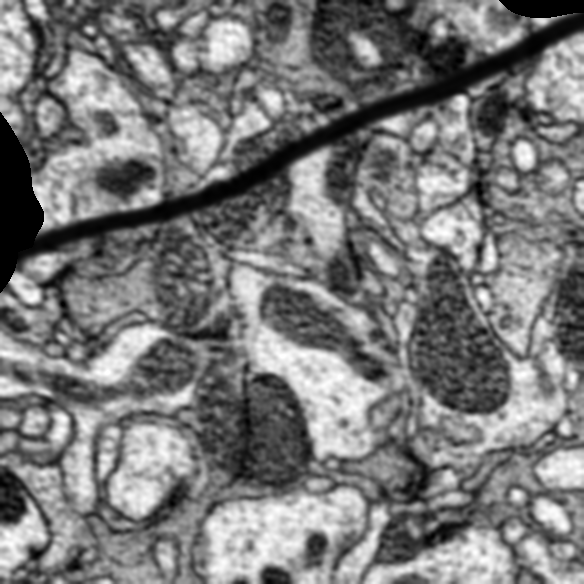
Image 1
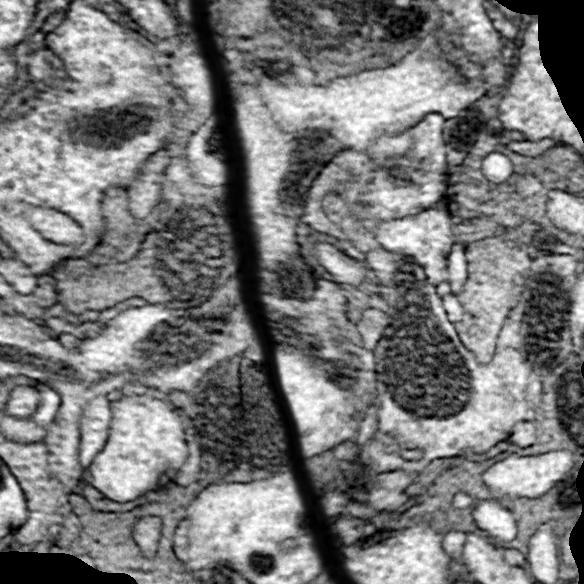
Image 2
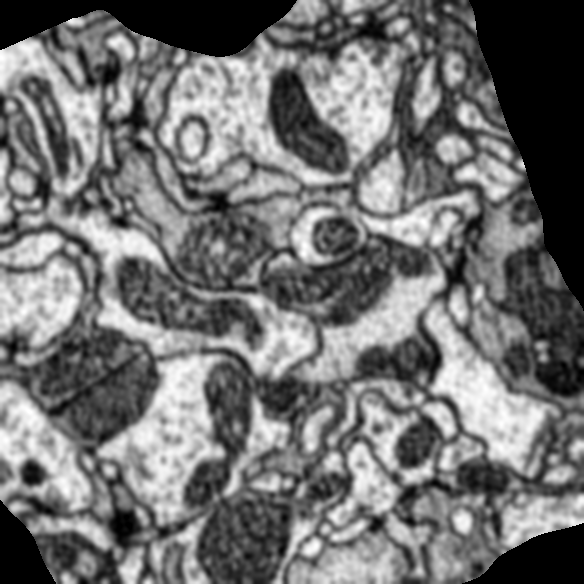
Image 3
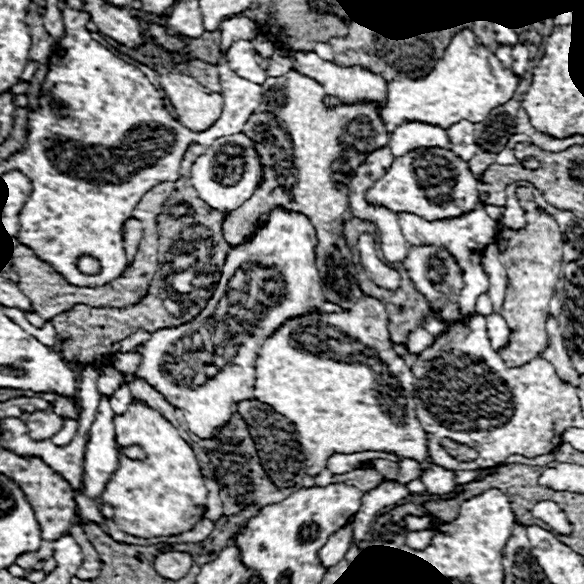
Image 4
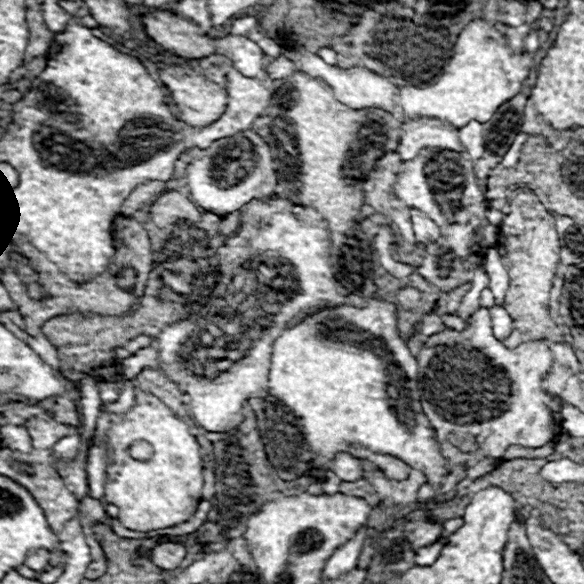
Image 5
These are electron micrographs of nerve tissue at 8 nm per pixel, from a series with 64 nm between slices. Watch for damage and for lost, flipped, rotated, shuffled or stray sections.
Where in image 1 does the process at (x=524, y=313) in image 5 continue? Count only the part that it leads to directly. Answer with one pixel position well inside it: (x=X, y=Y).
(x=521, y=287)

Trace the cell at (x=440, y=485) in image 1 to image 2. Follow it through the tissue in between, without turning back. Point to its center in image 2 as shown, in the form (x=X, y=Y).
(x=399, y=481)

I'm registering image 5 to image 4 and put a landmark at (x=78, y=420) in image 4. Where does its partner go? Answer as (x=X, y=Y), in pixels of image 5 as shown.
(x=80, y=427)

